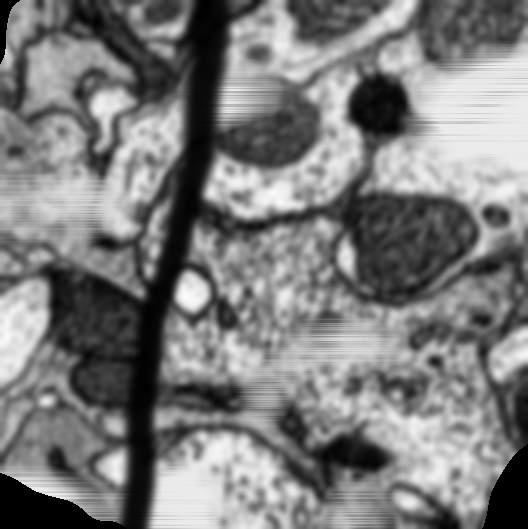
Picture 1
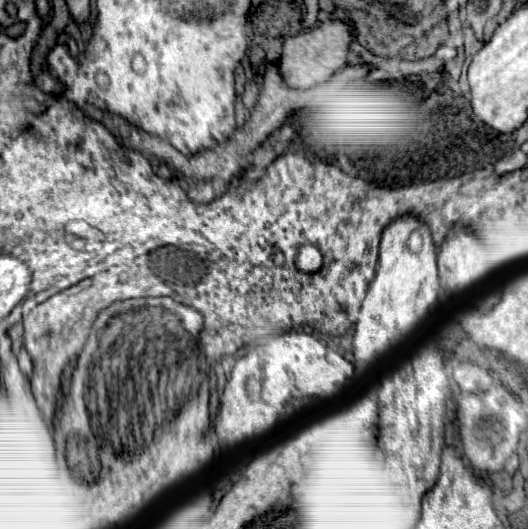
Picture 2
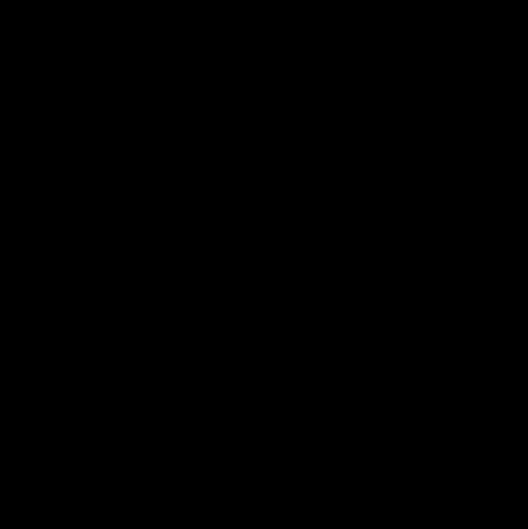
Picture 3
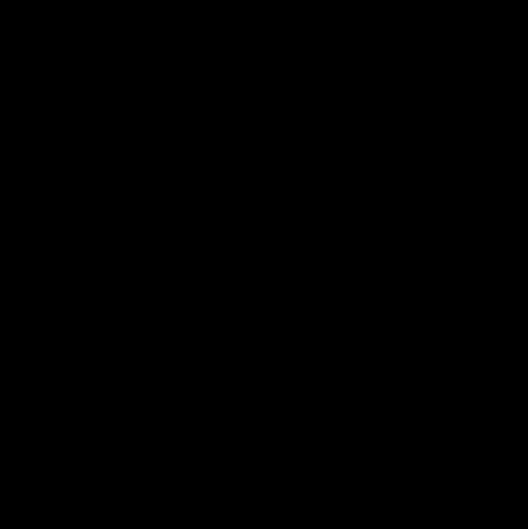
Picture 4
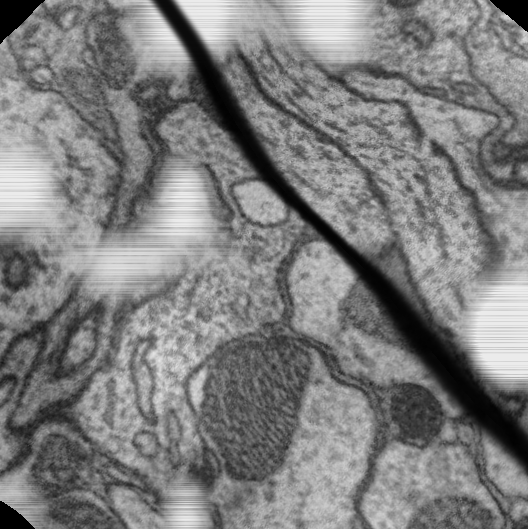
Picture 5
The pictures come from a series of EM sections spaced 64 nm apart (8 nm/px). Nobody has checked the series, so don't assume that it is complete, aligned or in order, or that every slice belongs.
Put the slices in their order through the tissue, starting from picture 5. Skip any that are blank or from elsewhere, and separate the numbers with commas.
5, 1, 2

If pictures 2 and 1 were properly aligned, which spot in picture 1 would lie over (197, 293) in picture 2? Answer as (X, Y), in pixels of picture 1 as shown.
(329, 286)

